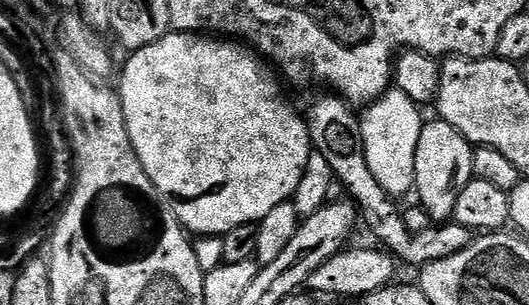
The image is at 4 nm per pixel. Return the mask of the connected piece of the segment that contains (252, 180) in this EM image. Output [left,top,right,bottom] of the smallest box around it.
[119,31,311,239]

